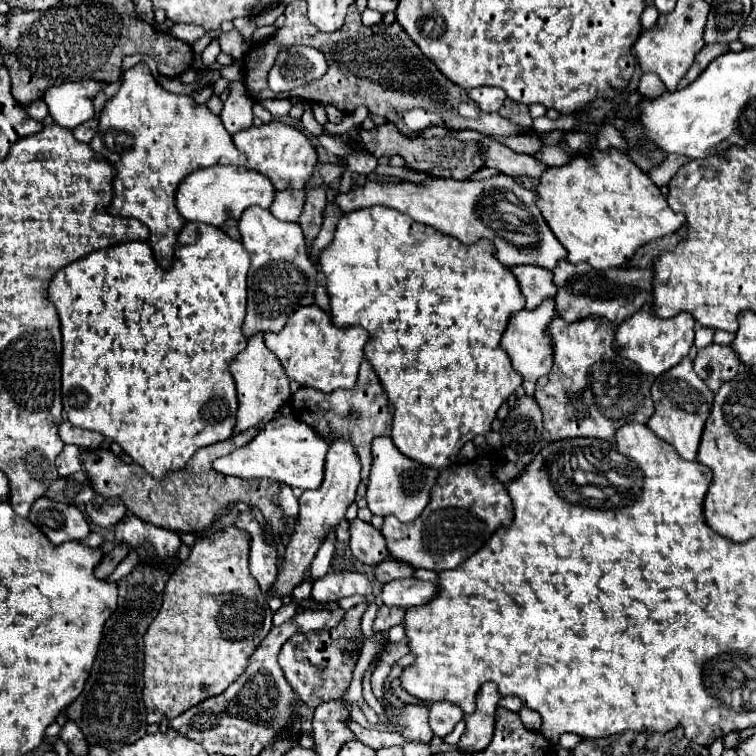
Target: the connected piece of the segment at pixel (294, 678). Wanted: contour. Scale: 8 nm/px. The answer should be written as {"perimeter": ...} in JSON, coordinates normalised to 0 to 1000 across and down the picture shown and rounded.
{"perimeter":[[[478,796],[470,804],[459,807],[451,825],[440,833],[417,833],[406,839],[393,836],[374,852],[369,862],[369,881],[377,889],[377,897],[390,913],[390,918],[396,921],[396,926],[403,929],[409,937],[419,937],[427,929],[448,926],[462,910],[470,878],[464,878],[464,873],[454,868],[454,847],[459,847],[464,836],[478,836],[475,817],[483,810],[483,804],[485,796]]]}

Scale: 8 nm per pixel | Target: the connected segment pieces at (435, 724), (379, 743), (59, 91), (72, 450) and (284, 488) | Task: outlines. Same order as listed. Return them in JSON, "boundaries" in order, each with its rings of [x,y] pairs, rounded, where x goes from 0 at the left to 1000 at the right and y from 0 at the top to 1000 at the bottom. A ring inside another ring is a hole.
{"boundaries":[[[[575,929],[575,931],[567,931],[567,939],[570,939],[567,960],[583,976],[589,971],[594,971],[607,952],[612,952],[612,942],[607,937],[602,937],[602,931]]],[[[459,952],[456,955],[459,963],[464,963],[464,968],[470,971],[470,976],[475,981],[480,981],[483,987],[501,992],[501,989],[512,989],[512,987],[530,987],[533,976],[525,968],[501,968],[496,963],[483,963],[478,958],[472,958],[470,952]]],[[[86,108],[67,114],[57,132],[65,143],[65,153],[83,169],[102,169],[123,156],[123,127],[134,119],[131,108]]],[[[89,587],[83,593],[83,598],[75,603],[75,624],[81,632],[91,630],[91,627],[99,627],[107,622],[107,614],[104,614],[104,598],[107,593],[104,590],[97,590],[97,587]]],[[[369,640],[369,656],[366,656],[364,667],[372,672],[378,684],[392,684],[393,677],[396,677],[393,659],[388,656],[388,651],[380,640]]]]}

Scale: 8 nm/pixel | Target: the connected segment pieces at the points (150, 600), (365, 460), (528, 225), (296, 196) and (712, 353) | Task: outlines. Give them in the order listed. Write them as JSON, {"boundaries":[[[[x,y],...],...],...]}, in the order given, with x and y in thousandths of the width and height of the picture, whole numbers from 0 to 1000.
{"boundaries":[[[[184,749],[171,762],[157,770],[157,791],[155,807],[139,823],[136,847],[131,852],[131,862],[126,868],[126,878],[112,902],[110,915],[99,929],[94,929],[86,939],[89,950],[104,958],[112,979],[123,987],[152,989],[176,984],[189,976],[194,968],[192,934],[187,923],[189,913],[189,841],[194,828],[202,823],[213,804],[216,778],[224,767],[226,754]]],[[[480,476],[475,487],[475,503],[470,513],[464,516],[448,516],[448,519],[422,519],[417,513],[396,513],[385,524],[385,540],[388,550],[396,558],[403,558],[411,563],[433,587],[440,587],[446,579],[462,582],[478,608],[478,638],[488,640],[488,619],[491,619],[491,582],[499,577],[517,577],[517,556],[520,548],[515,542],[512,521],[507,519],[501,500],[491,481]]],[[[657,230],[642,238],[599,238],[567,233],[557,243],[538,238],[485,241],[483,246],[467,246],[459,257],[446,257],[440,267],[454,283],[472,275],[507,270],[544,286],[554,296],[599,312],[612,323],[626,323],[628,317],[647,315],[657,328],[657,344],[663,344],[663,349],[671,354],[708,349],[731,357],[734,349],[750,336],[708,272],[708,254],[692,249],[679,233],[671,230]]],[[[369,251],[364,254],[364,265],[358,270],[358,283],[369,291],[393,294],[398,278],[403,270],[403,254],[401,251]]],[[[940,455],[930,463],[925,463],[922,476],[917,479],[917,487],[922,497],[943,516],[948,519],[956,505],[967,503],[975,495],[978,487],[978,471],[967,458]]]]}

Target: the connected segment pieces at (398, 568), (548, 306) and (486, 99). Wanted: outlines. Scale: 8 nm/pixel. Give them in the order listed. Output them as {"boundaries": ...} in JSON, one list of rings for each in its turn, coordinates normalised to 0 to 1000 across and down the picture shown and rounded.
{"boundaries":[[[[512,738],[496,749],[496,765],[507,772],[512,772],[517,767],[541,765],[544,759],[546,759],[546,751],[538,751],[538,746],[528,746],[525,741],[517,741],[517,738]]],[[[721,397],[713,407],[708,407],[705,413],[697,413],[697,410],[689,410],[684,413],[681,418],[676,418],[673,423],[673,431],[663,447],[663,460],[673,468],[676,474],[676,481],[679,487],[692,497],[692,513],[700,524],[705,524],[705,516],[708,516],[708,505],[721,497],[726,489],[729,489],[729,481],[731,481],[731,463],[729,463],[729,450],[726,444],[721,442],[721,434],[724,429],[729,426],[731,421],[731,407],[734,407],[734,399],[731,397]]],[[[647,114],[620,119],[618,124],[628,132],[628,138],[639,148],[660,148],[660,143],[665,140],[665,132],[671,130],[671,124],[663,116],[647,116]]]]}

